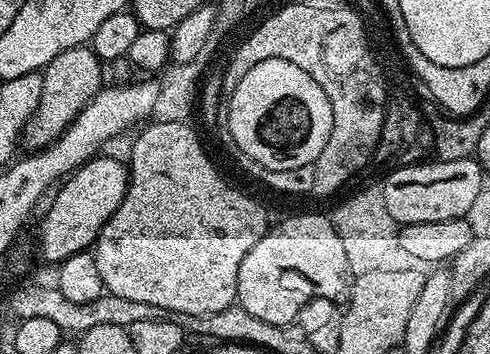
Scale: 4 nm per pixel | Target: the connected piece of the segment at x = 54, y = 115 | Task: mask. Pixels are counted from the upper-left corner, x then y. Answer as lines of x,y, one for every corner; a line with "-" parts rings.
81,46
56,55
42,70
43,88
37,110
27,121
22,142
30,150
39,150
52,144
64,133
74,118
89,104
103,87
103,61
97,58
91,47

